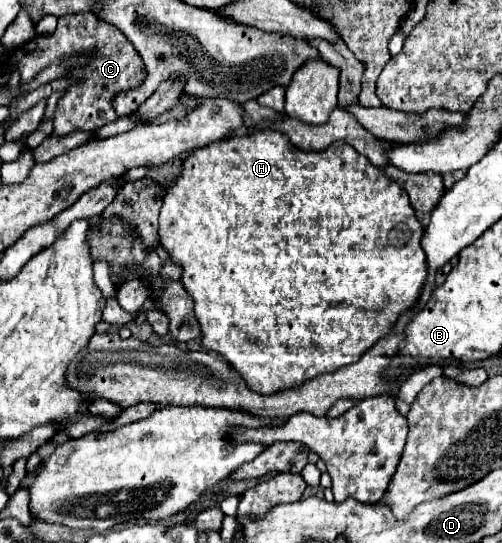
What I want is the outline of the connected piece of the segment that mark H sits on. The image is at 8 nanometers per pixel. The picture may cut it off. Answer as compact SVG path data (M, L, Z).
M258 130L250 136L212 142L190 152L184 158L180 174L162 198L158 228L160 246L168 252L168 258L182 268L180 282L194 302L192 310L202 330L202 348L224 356L232 368L242 374L248 388L258 394L300 386L300 382L308 378L358 362L358 358L384 336L384 330L392 326L392 318L416 302L416 294L420 294L420 286L424 286L424 250L420 246L420 230L424 228L416 218L408 194L394 180L386 178L382 168L372 166L368 158L356 154L346 142L334 142L322 152L304 152L282 138L286 138L286 134L278 130Z

